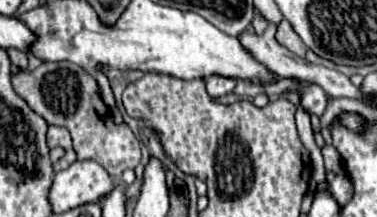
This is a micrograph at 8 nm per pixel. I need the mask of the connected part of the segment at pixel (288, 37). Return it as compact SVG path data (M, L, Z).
M281 21L279 23L279 27L277 27L277 41L283 45L283 47L287 47L293 55L299 55L299 57L305 57L305 53L307 53L307 47L305 47L305 43L301 41L301 37L293 31L293 27L291 27L291 23L289 21Z

